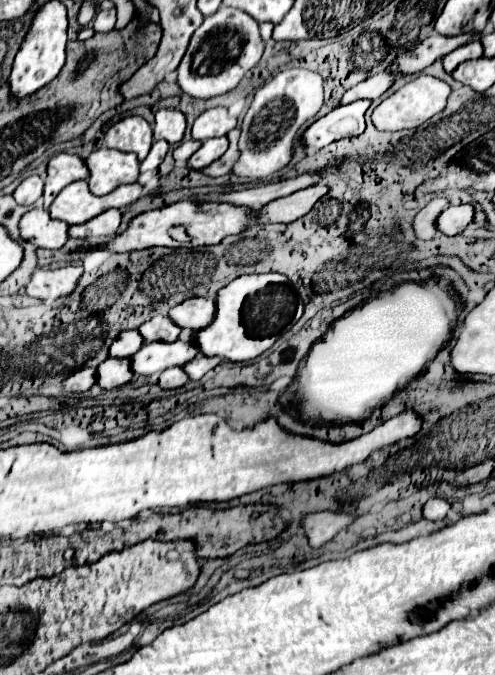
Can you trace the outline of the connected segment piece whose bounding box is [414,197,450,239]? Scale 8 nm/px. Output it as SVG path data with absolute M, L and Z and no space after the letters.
M434 197L434 199L416 215L416 219L414 219L414 231L416 231L416 235L418 235L420 239L432 239L432 237L438 233L438 229L436 229L436 219L438 219L438 215L440 215L448 205L450 205L448 199L444 199L444 197Z

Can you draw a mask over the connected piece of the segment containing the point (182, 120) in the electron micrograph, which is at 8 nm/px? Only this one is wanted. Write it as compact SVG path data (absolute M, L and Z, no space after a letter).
M160 109L156 113L154 139L164 139L170 145L174 145L184 137L184 129L186 129L186 117L180 109Z

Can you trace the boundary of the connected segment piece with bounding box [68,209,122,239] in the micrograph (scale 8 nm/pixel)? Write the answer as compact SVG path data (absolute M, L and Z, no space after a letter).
M110 209L100 213L98 217L94 217L88 223L82 223L80 227L70 227L70 237L106 237L106 235L114 235L118 231L120 225L120 211L118 209Z

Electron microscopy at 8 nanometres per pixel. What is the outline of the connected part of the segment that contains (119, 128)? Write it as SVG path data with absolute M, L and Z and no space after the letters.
M124 117L118 123L114 123L104 137L106 147L110 149L118 149L124 153L136 153L138 159L142 161L154 139L152 139L152 129L150 125L142 119L142 117Z

